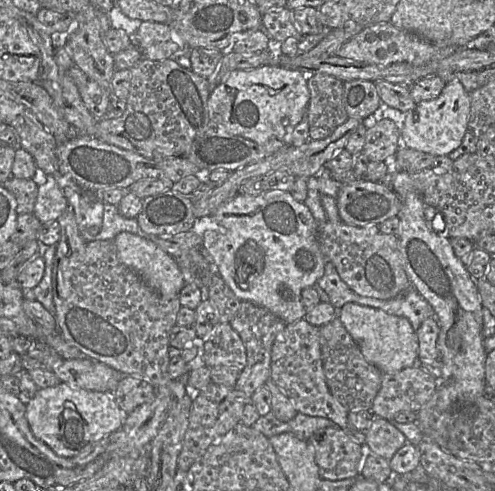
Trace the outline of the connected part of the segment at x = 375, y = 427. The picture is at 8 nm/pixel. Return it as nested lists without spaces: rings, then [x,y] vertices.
[[[380,417],[373,418],[364,435],[366,452],[381,456],[387,461],[407,442],[400,430],[390,421]]]

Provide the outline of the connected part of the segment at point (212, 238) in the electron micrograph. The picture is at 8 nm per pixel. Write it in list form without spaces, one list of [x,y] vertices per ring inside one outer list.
[[[268,191],[258,196],[238,194],[212,216],[214,228],[204,232],[204,248],[216,273],[237,298],[268,309],[286,324],[304,318],[307,311],[301,302],[301,293],[324,275],[326,263],[317,239],[317,222],[306,204],[295,200],[288,191]]]

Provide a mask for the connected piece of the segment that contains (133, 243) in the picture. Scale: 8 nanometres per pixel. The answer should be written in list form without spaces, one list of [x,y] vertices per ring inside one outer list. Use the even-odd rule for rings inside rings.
[[[129,232],[119,233],[113,240],[122,263],[139,274],[148,286],[166,299],[177,297],[185,281],[176,260],[150,239]]]

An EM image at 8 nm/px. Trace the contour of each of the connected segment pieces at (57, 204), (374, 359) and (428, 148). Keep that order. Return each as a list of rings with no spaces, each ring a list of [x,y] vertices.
[[[48,175],[46,182],[38,186],[33,214],[43,224],[57,220],[67,207],[68,202],[62,189],[53,175]]]
[[[356,303],[343,305],[338,310],[338,316],[347,332],[359,346],[365,360],[376,366],[381,373],[395,373],[417,365],[419,360],[418,337],[407,318]]]
[[[459,81],[447,83],[438,97],[420,102],[406,112],[401,130],[402,144],[433,156],[449,155],[460,146],[468,130],[470,106],[470,93],[463,85]]]

